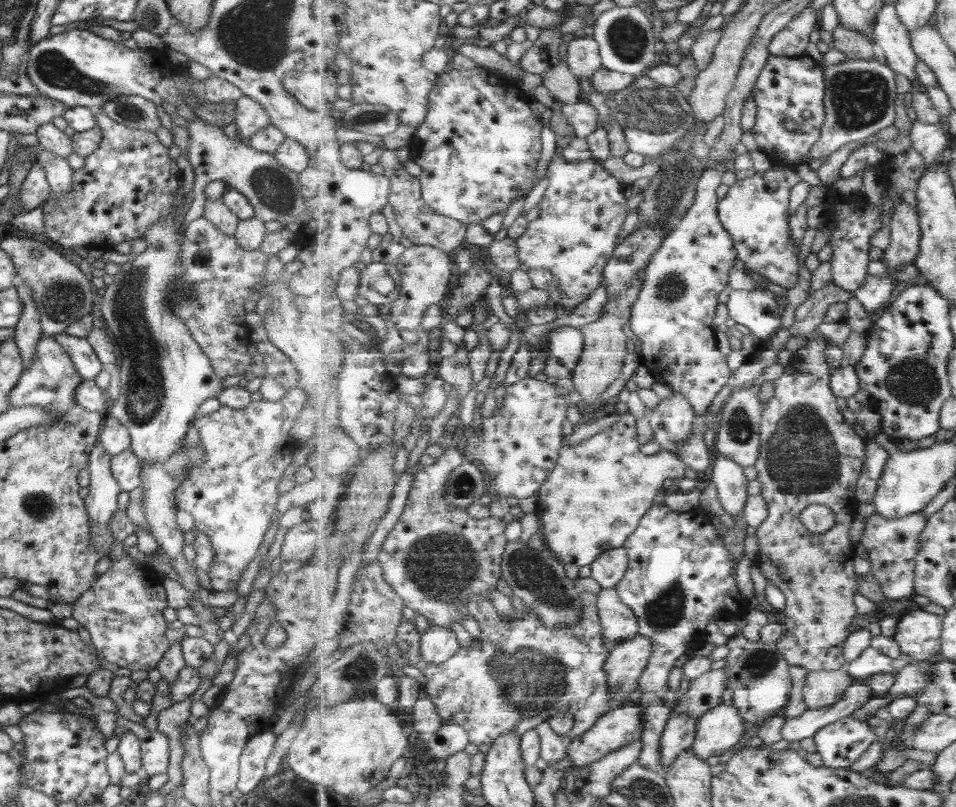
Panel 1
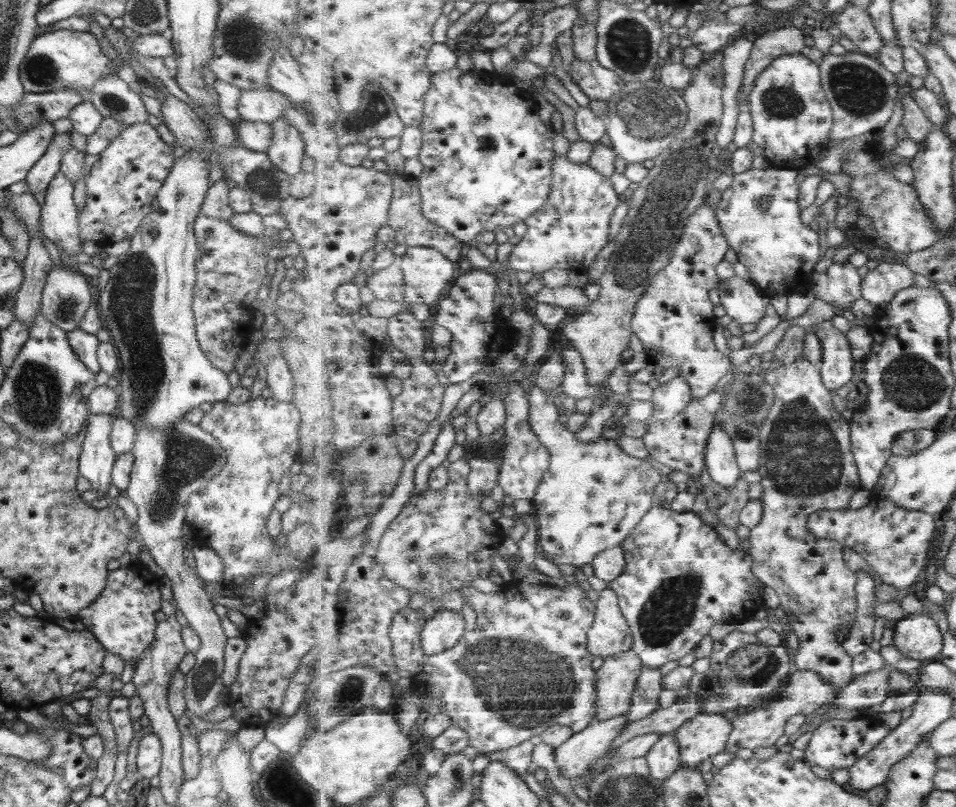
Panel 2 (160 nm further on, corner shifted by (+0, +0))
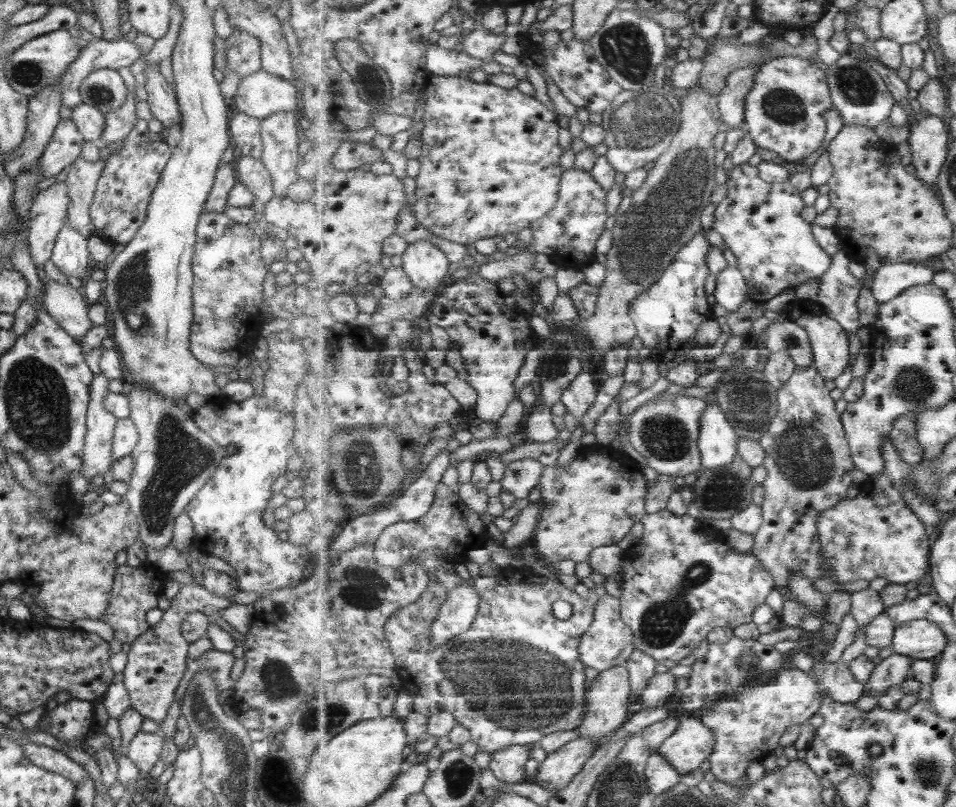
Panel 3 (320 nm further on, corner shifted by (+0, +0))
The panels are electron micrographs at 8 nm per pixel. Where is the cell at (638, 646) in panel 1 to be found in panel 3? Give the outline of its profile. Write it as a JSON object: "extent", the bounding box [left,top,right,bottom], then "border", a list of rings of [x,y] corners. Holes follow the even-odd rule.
{"extent":[578,665,632,742],"border":[[[625,665],[614,666],[600,673],[586,694],[587,710],[582,725],[578,728],[581,737],[588,736],[601,742],[604,736],[617,730],[629,718],[629,698],[631,698],[632,687],[630,684],[630,673]]]}

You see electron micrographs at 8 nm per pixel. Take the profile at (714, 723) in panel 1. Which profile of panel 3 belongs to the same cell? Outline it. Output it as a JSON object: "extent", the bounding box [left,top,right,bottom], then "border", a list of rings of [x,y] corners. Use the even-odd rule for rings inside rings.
{"extent":[660,716,714,775],"border":[[[680,716],[679,728],[660,746],[660,753],[682,775],[701,768],[714,753],[714,730],[699,717]]]}

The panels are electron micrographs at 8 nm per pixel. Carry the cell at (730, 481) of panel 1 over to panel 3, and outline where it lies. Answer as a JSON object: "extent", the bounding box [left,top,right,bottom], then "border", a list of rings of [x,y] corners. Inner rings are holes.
{"extent":[698,400,739,470],"border":[[[710,400],[709,408],[703,414],[698,445],[704,469],[719,470],[719,467],[733,464],[739,453],[739,438],[721,408],[714,400]]]}

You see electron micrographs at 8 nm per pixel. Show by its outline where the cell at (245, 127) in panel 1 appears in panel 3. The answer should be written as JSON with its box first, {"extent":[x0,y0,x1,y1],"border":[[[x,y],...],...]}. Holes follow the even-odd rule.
{"extent":[229,69,299,121],"border":[[[261,69],[239,79],[229,103],[236,111],[260,121],[277,111],[296,112],[299,88],[294,81],[267,74]]]}

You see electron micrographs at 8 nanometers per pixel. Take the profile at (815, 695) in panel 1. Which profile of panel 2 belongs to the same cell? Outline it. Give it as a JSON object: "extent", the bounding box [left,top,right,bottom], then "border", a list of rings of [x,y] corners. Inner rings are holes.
{"extent":[726,668,838,758],"border":[[[793,668],[793,674],[781,690],[777,698],[771,699],[764,705],[755,707],[746,713],[739,714],[738,717],[731,719],[734,725],[734,732],[731,733],[730,740],[727,743],[726,751],[733,758],[737,752],[744,748],[746,750],[755,750],[759,746],[775,746],[777,740],[786,734],[786,724],[796,714],[809,715],[815,710],[819,710],[823,704],[832,704],[837,700],[838,691],[829,681],[825,681],[821,675],[812,671],[804,671]]]}

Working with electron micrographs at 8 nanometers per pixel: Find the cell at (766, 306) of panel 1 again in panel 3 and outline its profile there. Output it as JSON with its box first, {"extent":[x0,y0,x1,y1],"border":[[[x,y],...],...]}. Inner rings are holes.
{"extent":[713,265,749,312],"border":[[[727,265],[716,276],[716,286],[713,295],[718,304],[728,312],[739,310],[739,306],[749,299],[749,288],[746,278],[738,267]]]}

